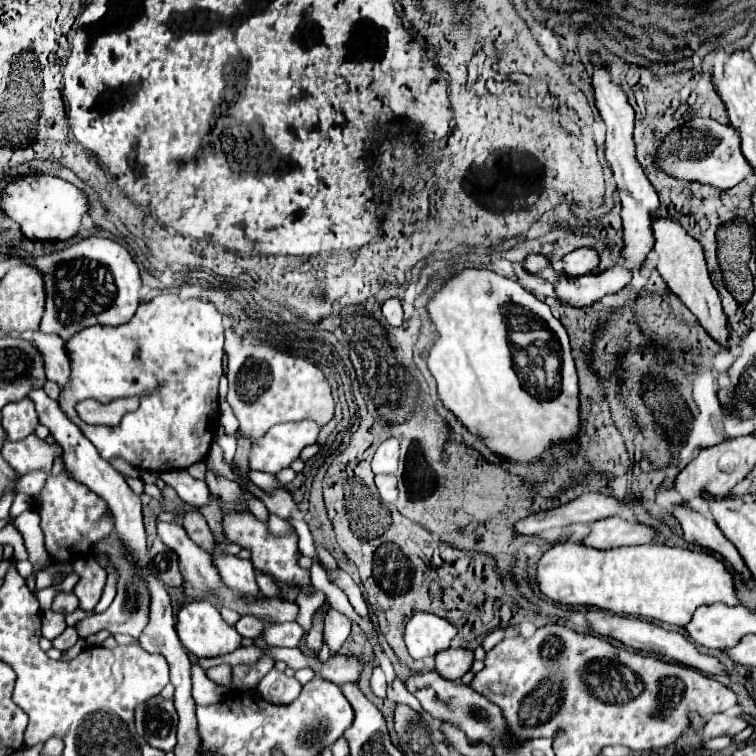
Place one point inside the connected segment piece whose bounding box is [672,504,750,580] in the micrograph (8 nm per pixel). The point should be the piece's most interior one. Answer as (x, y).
(698, 529)

